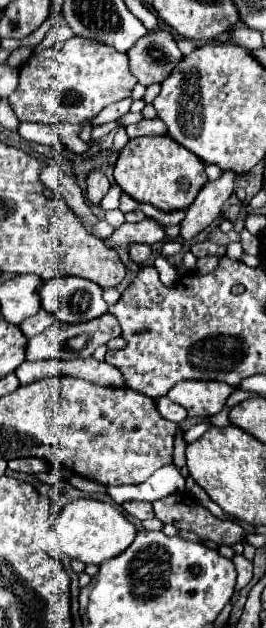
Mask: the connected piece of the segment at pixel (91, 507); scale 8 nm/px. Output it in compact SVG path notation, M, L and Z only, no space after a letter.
M76 498L76 500L64 504L64 508L60 510L60 516L54 524L54 534L56 534L64 554L68 554L70 558L78 558L84 564L98 566L100 562L124 552L132 544L132 540L136 536L136 528L112 504L100 502L94 498Z

